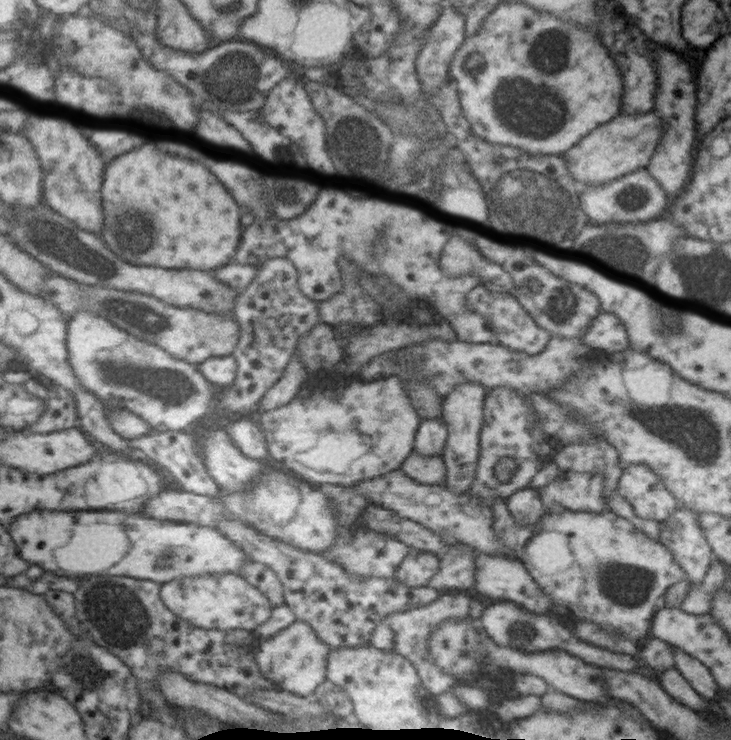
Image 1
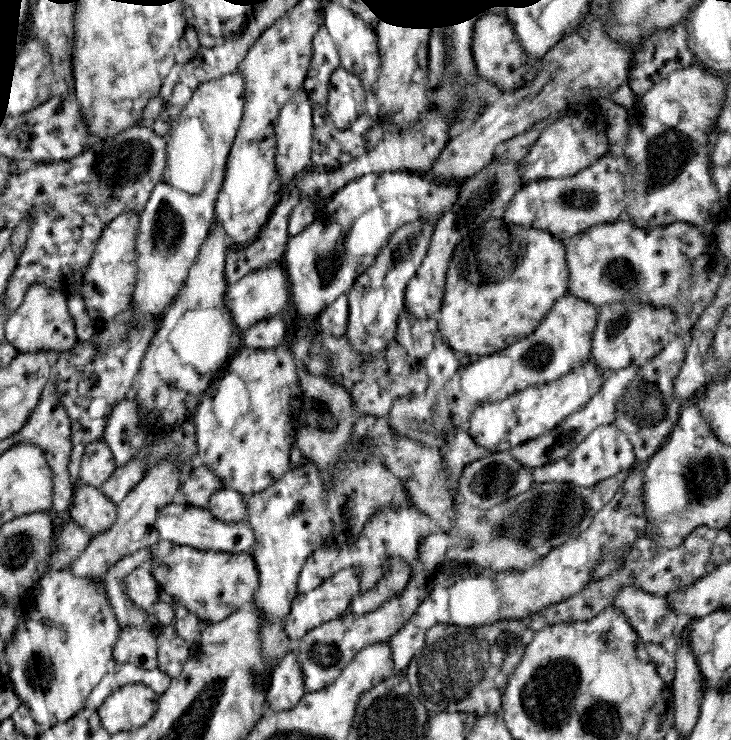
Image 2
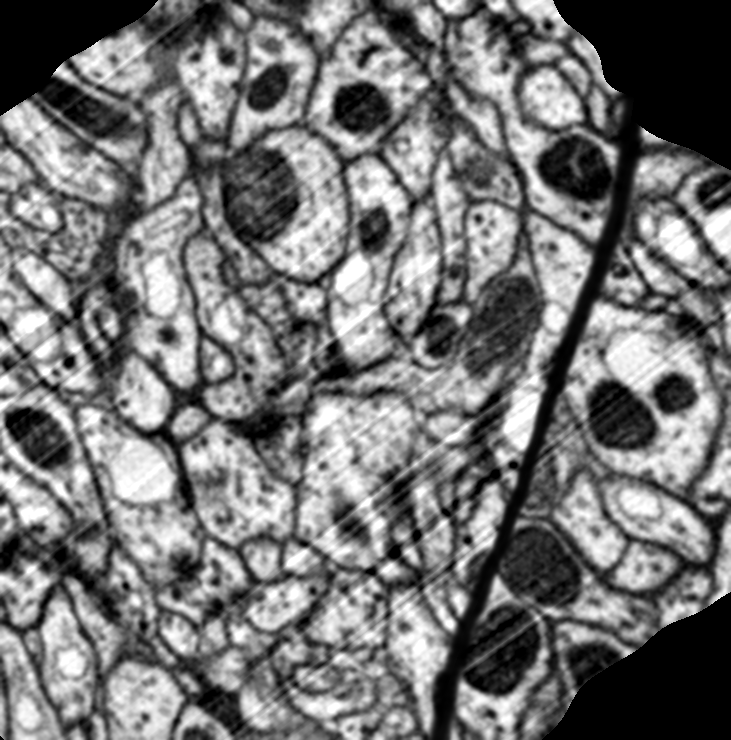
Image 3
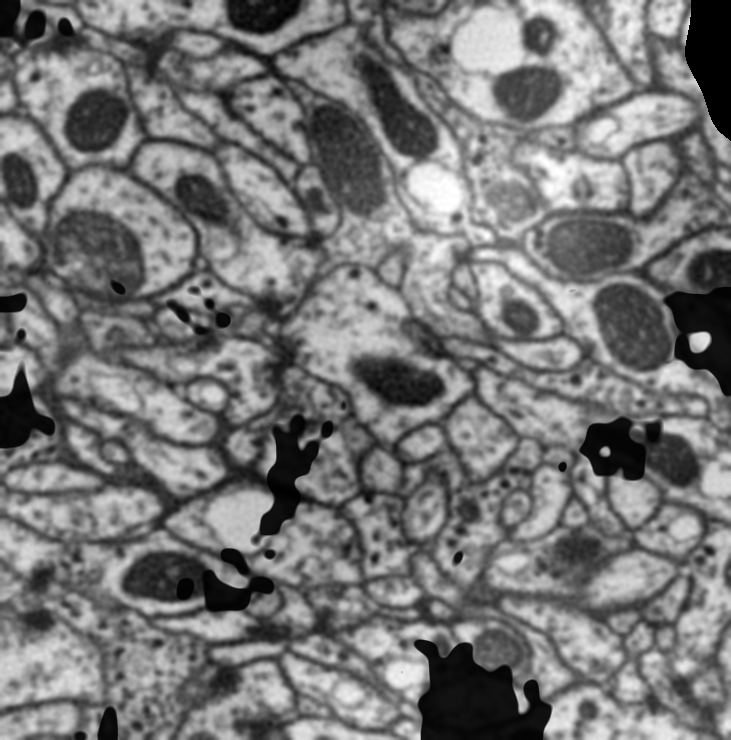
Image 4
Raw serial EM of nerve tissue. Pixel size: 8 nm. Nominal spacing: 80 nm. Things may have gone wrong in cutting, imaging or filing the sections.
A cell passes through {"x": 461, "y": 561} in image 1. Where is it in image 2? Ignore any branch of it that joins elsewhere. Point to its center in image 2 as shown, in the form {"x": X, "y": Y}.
{"x": 95, "y": 514}

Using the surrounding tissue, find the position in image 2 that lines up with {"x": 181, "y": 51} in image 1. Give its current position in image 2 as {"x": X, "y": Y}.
{"x": 683, "y": 357}

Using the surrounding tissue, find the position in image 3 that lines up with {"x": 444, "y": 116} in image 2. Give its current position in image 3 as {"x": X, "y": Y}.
{"x": 115, "y": 144}

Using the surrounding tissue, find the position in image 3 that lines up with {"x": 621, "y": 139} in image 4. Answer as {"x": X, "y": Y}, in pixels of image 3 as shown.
{"x": 651, "y": 526}

